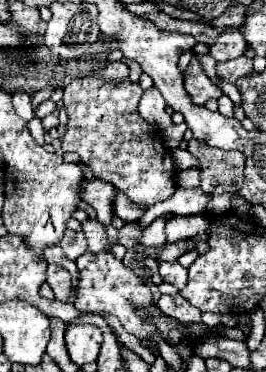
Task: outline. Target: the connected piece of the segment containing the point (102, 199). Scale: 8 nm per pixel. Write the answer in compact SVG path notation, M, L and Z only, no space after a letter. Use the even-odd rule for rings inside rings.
M83 180L81 182L83 200L89 202L95 208L97 220L101 220L101 224L105 224L107 234L109 234L111 240L115 240L115 234L117 234L117 230L111 226L115 192L117 190L109 182L103 182L103 180Z

